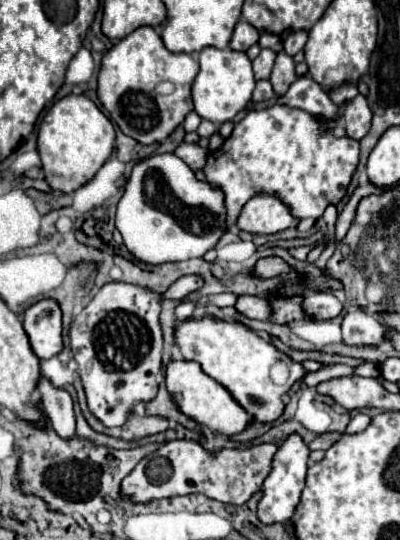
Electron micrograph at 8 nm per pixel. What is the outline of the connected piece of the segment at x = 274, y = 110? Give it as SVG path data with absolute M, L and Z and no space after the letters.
M272 105L248 111L222 147L208 153L204 173L206 181L222 187L226 195L230 225L236 223L246 201L258 191L278 195L292 207L296 219L320 219L328 203L338 205L346 195L358 165L358 153L358 141L334 137L320 127L314 115L286 105Z

